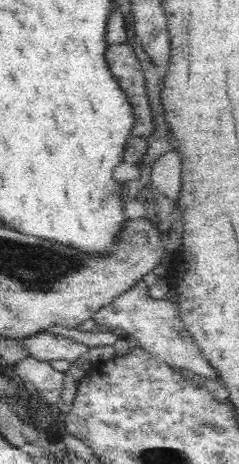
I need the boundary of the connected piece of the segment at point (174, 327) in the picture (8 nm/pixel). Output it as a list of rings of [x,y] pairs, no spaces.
[[[143,280],[131,289],[127,289],[123,295],[115,297],[109,305],[102,307],[94,313],[92,318],[97,324],[121,328],[129,335],[129,340],[135,347],[143,349],[149,356],[163,360],[171,369],[187,369],[197,375],[203,375],[205,379],[218,379],[219,374],[211,368],[195,341],[181,319],[179,308],[173,302],[163,299],[153,299],[148,292],[148,287]]]

